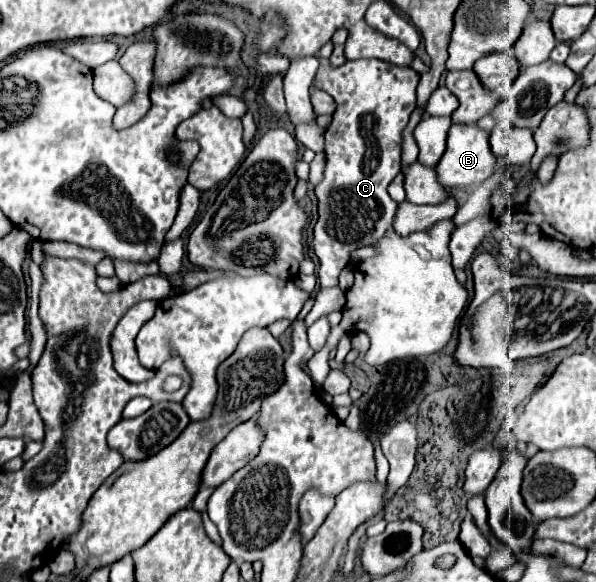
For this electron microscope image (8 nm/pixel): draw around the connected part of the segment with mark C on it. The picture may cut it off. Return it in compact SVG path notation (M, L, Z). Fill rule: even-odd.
M320 59L314 85L336 101L332 123L326 129L324 181L316 187L320 217L312 245L320 259L318 285L322 289L338 285L338 275L348 265L352 251L374 245L394 229L398 203L386 189L400 173L402 129L416 109L418 81L420 73L414 69L400 69L376 59L346 61L340 67L330 67L328 59Z

